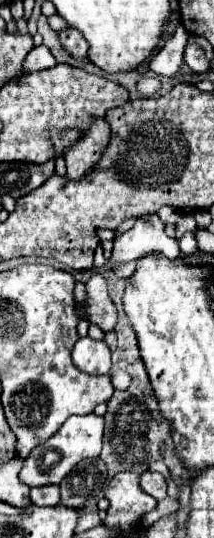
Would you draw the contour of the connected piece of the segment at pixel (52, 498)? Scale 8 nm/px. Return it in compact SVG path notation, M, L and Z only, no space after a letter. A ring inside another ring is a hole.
M39 486L31 488L31 500L37 506L55 506L59 504L59 488L57 486Z

